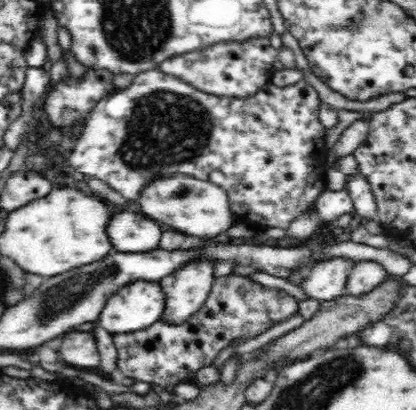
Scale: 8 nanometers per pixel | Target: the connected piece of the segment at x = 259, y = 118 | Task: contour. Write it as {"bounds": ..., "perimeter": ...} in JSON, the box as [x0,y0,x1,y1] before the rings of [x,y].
{"bounds":[59,71,329,230],"perimeter":[[[145,71],[135,75],[133,83],[129,89],[120,89],[109,97],[97,101],[94,105],[93,111],[89,115],[89,119],[83,126],[81,137],[76,139],[75,147],[72,152],[67,152],[68,159],[59,165],[59,169],[63,169],[64,173],[70,174],[72,171],[78,171],[85,175],[90,175],[105,181],[108,187],[119,192],[123,198],[138,202],[140,193],[143,192],[146,185],[151,185],[157,179],[167,179],[167,176],[174,175],[174,173],[185,174],[200,181],[211,181],[214,185],[221,187],[228,193],[230,201],[230,209],[235,215],[259,215],[261,223],[265,227],[277,227],[277,229],[286,230],[295,219],[305,213],[312,213],[316,211],[316,203],[319,196],[325,192],[326,186],[323,183],[324,175],[329,167],[325,165],[326,152],[328,148],[325,146],[325,126],[321,124],[319,118],[320,105],[322,101],[318,96],[318,92],[307,82],[301,80],[295,85],[288,87],[275,87],[271,82],[268,83],[267,89],[261,89],[253,97],[246,98],[232,98],[219,97],[211,95],[193,88],[191,85],[185,83],[173,75],[165,75],[161,71]]]}

